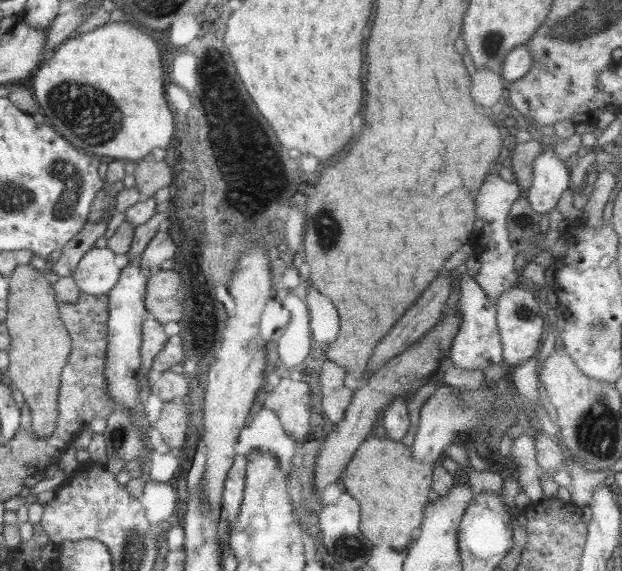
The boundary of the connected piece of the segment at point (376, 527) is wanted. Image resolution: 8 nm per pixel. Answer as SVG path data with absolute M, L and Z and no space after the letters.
M372 434L359 446L351 462L347 463L343 486L361 504L361 532L373 544L389 544L391 548L401 550L409 546L409 542L413 540L413 534L417 536L426 504L430 501L428 494L433 484L433 465L433 463L417 462L411 447L401 442L394 442L386 436L377 438Z

